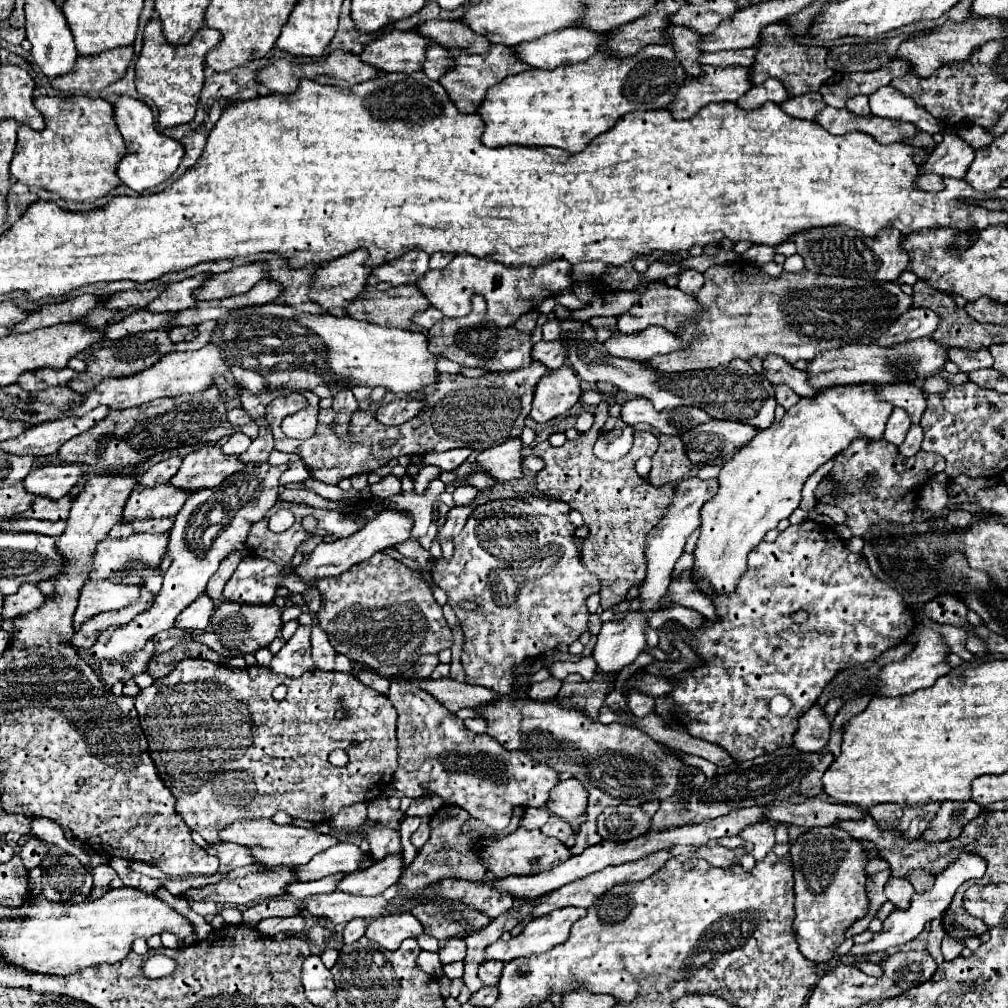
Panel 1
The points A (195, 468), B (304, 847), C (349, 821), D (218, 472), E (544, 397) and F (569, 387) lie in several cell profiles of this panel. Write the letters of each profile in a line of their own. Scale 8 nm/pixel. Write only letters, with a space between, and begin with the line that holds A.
A D
B
C
E F

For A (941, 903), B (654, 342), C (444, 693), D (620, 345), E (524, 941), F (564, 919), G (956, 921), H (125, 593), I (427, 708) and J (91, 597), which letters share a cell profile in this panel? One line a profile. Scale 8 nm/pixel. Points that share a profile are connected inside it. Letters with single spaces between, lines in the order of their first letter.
A
B D
C
E F
G
H J
I

